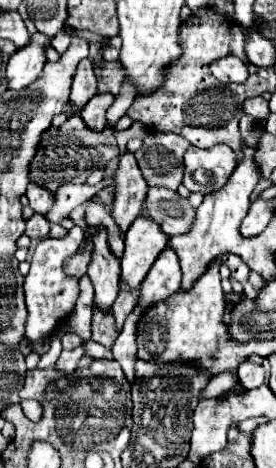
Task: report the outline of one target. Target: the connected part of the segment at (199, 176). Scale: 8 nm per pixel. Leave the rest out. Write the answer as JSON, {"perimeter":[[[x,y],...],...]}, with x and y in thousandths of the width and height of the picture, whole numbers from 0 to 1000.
{"perimeter":[[[779,310],[764,318],[685,314],[670,323],[663,395],[685,408],[772,412],[793,408],[851,365],[851,327],[822,310]]]}

